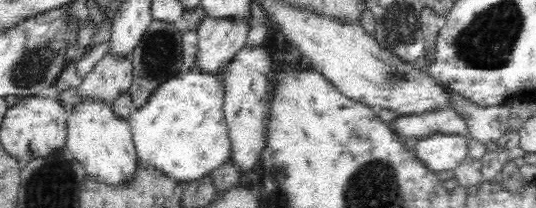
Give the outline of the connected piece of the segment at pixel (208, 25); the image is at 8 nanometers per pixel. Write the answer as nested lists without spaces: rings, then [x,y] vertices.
[[[204,17],[197,28],[198,49],[194,55],[194,70],[200,74],[224,74],[237,52],[246,47],[248,27],[227,19]]]

